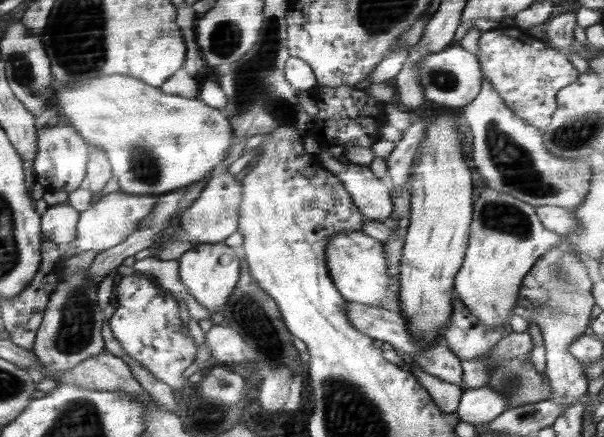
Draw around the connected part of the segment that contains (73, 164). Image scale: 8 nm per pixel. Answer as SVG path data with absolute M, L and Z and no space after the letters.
M74 125L42 127L38 129L38 160L36 171L41 190L50 192L64 190L68 193L78 190L89 176L89 162L92 146Z

